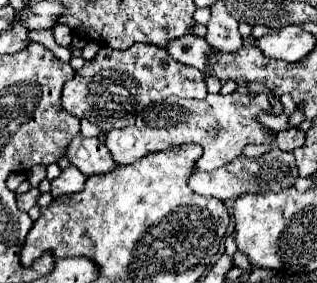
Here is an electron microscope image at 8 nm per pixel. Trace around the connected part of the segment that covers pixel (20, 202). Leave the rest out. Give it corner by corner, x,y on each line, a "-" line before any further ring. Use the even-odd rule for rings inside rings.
31,188
31,190
25,192
25,194
19,194
19,196
17,196
17,206
19,206
19,210
29,212
29,210
35,206
39,194
41,194
41,192
39,192
37,188

